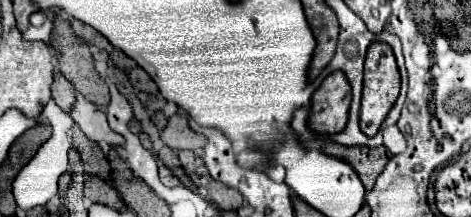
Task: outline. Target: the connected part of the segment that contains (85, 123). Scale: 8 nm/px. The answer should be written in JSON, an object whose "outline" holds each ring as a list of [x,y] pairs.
{"outline":[[[78,101],[74,105],[74,111],[70,113],[70,117],[80,125],[80,129],[84,131],[84,135],[100,145],[108,145],[108,147],[122,147],[124,145],[124,137],[114,133],[108,127],[106,115],[102,111],[98,111],[98,107],[90,101]]]}

